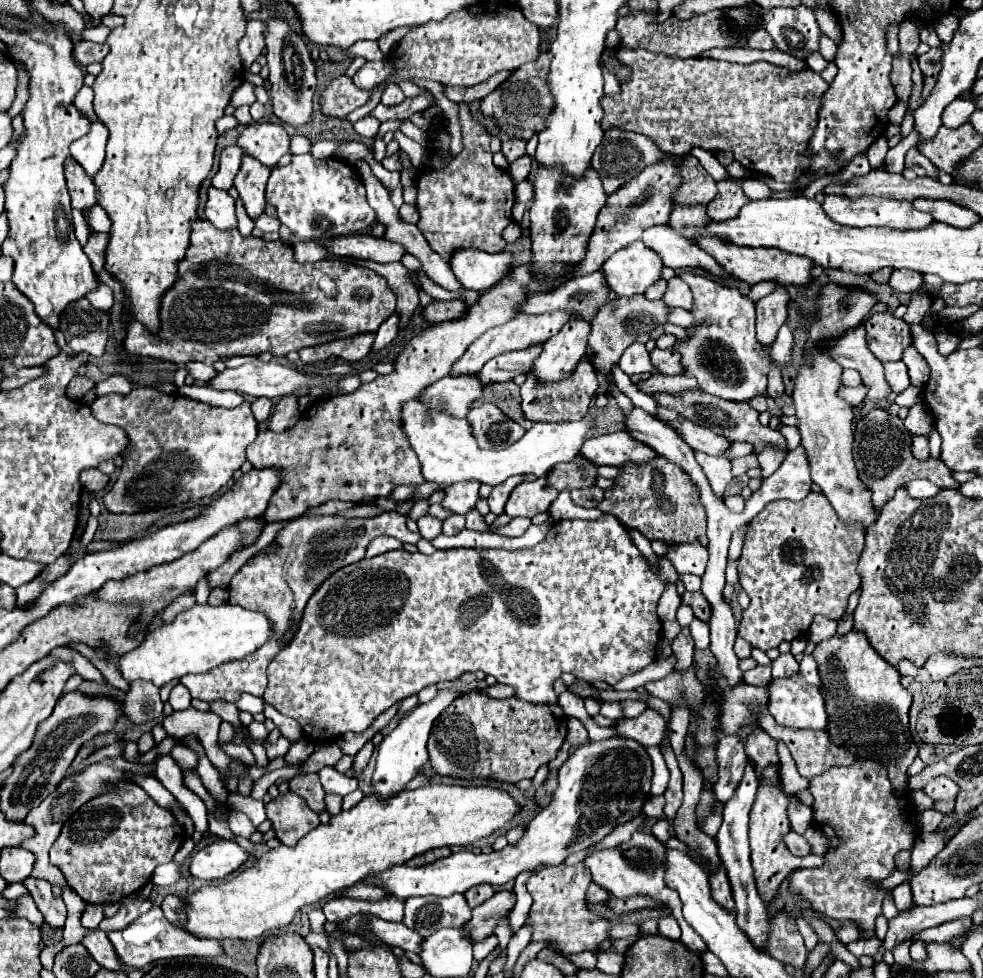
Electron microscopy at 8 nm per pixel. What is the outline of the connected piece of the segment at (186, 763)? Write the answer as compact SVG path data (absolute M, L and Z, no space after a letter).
M177 744L171 750L171 756L181 766L181 770L185 770L185 768L197 768L197 756L195 756L195 752L191 752L189 748L185 748L181 744Z

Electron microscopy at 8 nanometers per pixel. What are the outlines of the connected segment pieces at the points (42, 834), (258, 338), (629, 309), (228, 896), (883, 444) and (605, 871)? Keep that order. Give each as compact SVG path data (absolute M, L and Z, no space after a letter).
M105 758L97 764L91 764L87 766L83 772L75 774L75 776L67 776L53 794L49 794L37 808L33 808L33 812L29 812L29 816L25 818L25 824L29 824L35 834L27 840L21 842L21 848L29 850L35 854L35 864L33 864L33 872L31 872L31 878L43 878L47 880L49 884L59 884L59 886L67 886L65 884L65 878L61 876L61 870L57 870L51 862L49 862L49 848L51 844L55 842L55 838L59 836L65 820L69 820L69 816L73 812L77 812L77 808L81 808L85 802L89 802L93 796L99 796L99 792L111 792L113 790L113 784L117 784L117 780L127 780L125 778L125 770L131 770L135 774L155 774L155 768L151 764L137 764L137 762L129 762L125 758L117 758L117 760L111 760L111 758Z
M195 220L193 222L193 232L191 232L191 246L187 250L187 256L183 260L183 264L179 266L179 274L181 280L177 280L177 284L163 296L163 304L161 304L161 332L157 336L149 334L149 330L145 330L145 326L141 326L139 322L131 322L127 324L127 338L125 338L125 350L133 356L151 356L151 358L161 358L161 360L169 360L175 364L185 364L185 362L203 362L203 364L215 364L217 360L227 360L233 356L257 356L263 352L273 352L273 356L287 356L291 350L301 350L307 346L319 346L325 342L333 342L333 340L341 340L341 338L351 338L357 334L367 334L367 332L375 332L383 320L387 320L393 312L395 312L395 292L389 288L389 284L385 282L383 276L375 274L369 268L359 268L359 266L351 266L351 264L343 264L343 262L329 262L329 260L319 260L313 264L299 264L293 258L293 250L289 246L285 246L283 242L265 242L261 238L249 236L243 238L239 234L239 230L233 232L221 232L217 228L213 228L213 224L209 224L209 220Z
M643 294L631 296L631 298L617 298L609 304L603 304L597 314L591 318L591 332L589 332L589 346L587 346L587 354L585 358L593 364L593 368L597 372L601 372L607 378L607 392L611 396L619 396L621 390L615 384L613 372L611 368L619 362L621 354L625 352L625 348L629 348L633 342L649 342L649 340L657 340L659 336L665 334L665 324L667 324L667 314L669 308L663 300L647 300Z
M425 784L415 790L399 792L387 798L385 804L375 794L365 796L355 808L331 816L329 824L321 824L309 834L305 834L305 838L297 842L293 848L279 844L275 850L265 852L253 866L249 868L242 866L225 879L212 881L207 886L201 886L191 896L183 896L181 900L185 904L185 916L187 916L183 930L193 934L195 938L241 940L241 942L255 940L265 932L287 928L293 916L303 906L317 904L329 894L337 894L339 890L365 880L371 872L373 874L385 872L387 868L403 864L409 858L429 852L433 848L469 846L475 840L493 834L497 828L507 826L517 814L519 808L515 800L507 792L491 786L463 788L447 784Z
M871 410L865 418L855 424L855 444L853 460L859 470L859 480L871 490L871 504L875 510L881 510L895 494L901 484L907 484L915 478L927 478L939 488L957 488L951 470L945 468L941 460L915 460L911 454L911 434L903 426L901 418L887 410Z
M639 830L639 832L635 832L631 836L631 840L623 842L623 844L619 844L615 848L591 852L591 856L587 856L583 860L583 864L591 872L591 882L595 882L597 886L605 888L615 898L629 898L629 896L643 894L643 896L651 896L651 898L655 898L659 902L665 902L680 926L680 941L690 951L701 956L707 951L707 946L701 936L683 918L682 902L679 900L677 892L667 888L667 884L663 880L665 878L665 868L661 864L661 856L665 856L665 846L653 834Z

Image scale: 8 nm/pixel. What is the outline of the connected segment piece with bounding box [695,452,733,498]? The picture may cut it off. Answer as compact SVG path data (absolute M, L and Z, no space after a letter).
M695 452L697 456L697 462L701 464L705 476L709 478L711 482L711 488L713 488L713 494L723 498L723 492L725 492L725 486L733 480L733 474L731 474L731 462L727 458L715 458L715 456L705 456L703 452Z

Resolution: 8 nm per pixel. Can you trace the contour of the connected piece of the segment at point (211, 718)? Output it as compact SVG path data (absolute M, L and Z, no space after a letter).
M187 708L183 712L173 712L171 716L161 718L159 724L165 728L167 734L175 738L197 734L211 764L217 766L221 772L229 772L231 756L227 756L227 752L219 748L217 734L219 734L221 718L215 712L199 712L195 708Z

